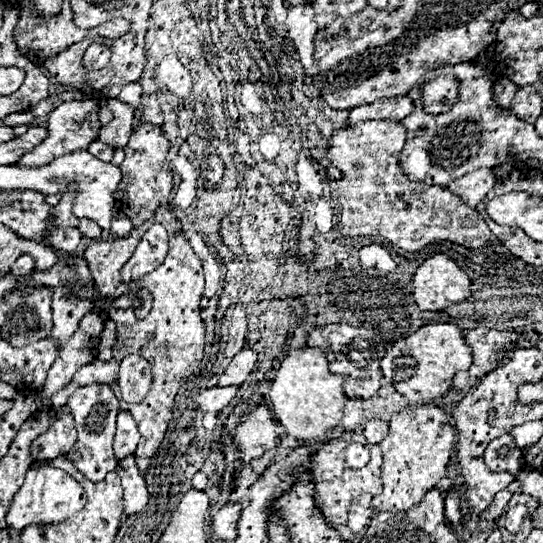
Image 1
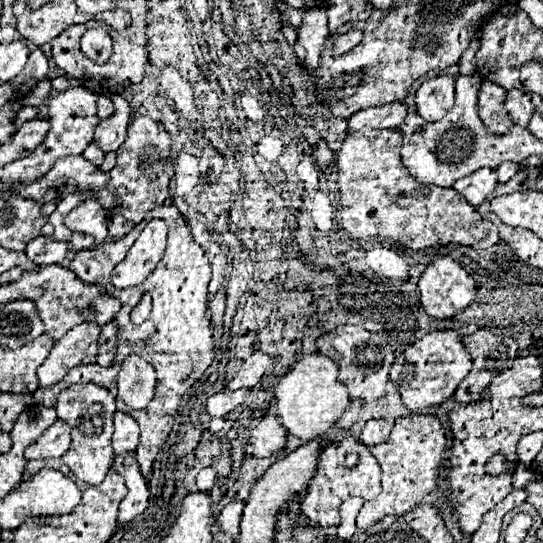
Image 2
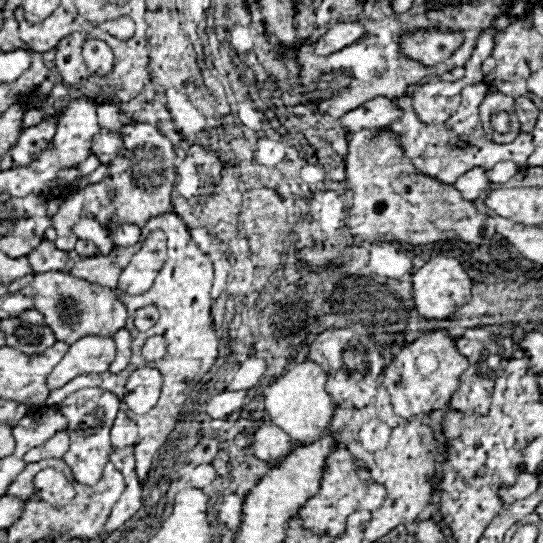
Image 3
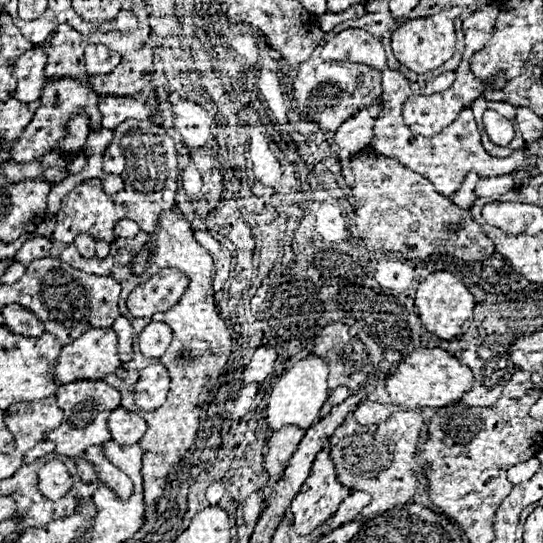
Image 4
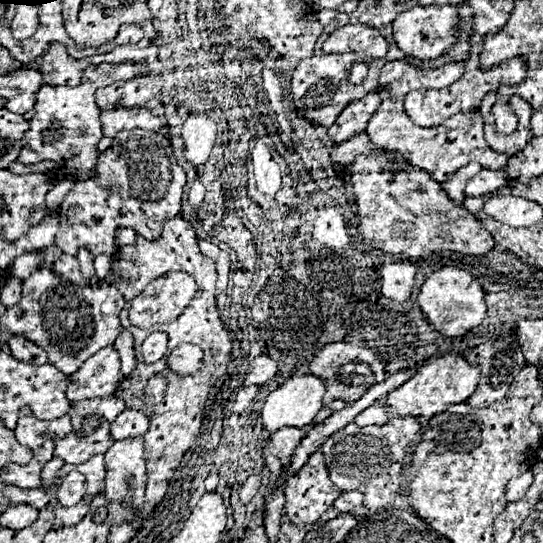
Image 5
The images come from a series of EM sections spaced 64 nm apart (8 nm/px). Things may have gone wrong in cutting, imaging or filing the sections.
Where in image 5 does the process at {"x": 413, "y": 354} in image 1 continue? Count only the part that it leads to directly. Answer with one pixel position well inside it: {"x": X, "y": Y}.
{"x": 445, "y": 381}

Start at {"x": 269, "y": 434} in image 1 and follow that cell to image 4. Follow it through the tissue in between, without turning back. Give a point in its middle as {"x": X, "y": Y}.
{"x": 281, "y": 447}

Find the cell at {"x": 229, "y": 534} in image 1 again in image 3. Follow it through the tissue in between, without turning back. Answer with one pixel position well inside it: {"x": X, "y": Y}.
{"x": 231, "y": 512}

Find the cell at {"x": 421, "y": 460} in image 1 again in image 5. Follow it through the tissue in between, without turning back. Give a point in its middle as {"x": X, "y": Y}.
{"x": 364, "y": 458}

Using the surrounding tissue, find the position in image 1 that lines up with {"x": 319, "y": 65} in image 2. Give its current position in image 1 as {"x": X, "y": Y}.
{"x": 307, "y": 57}

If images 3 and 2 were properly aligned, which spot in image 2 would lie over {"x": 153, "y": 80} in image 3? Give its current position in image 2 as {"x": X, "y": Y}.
{"x": 155, "y": 73}

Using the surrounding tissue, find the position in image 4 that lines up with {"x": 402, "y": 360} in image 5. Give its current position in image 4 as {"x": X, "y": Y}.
{"x": 397, "y": 352}

